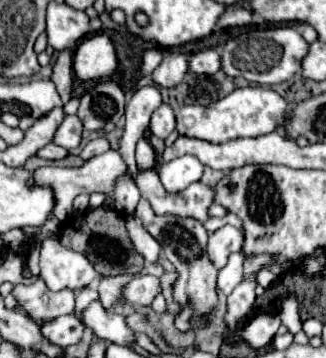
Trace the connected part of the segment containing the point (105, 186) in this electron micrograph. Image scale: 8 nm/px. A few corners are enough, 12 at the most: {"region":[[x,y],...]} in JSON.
{"region":[[115,150],[81,168],[37,168],[29,186],[51,188],[65,222],[81,192],[109,194],[125,162]]}

